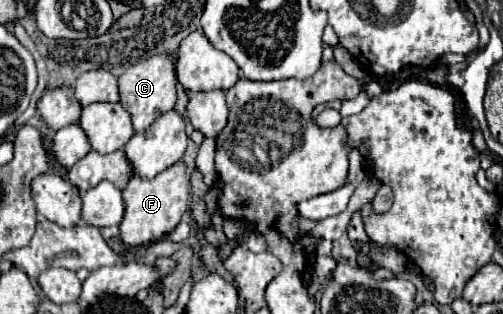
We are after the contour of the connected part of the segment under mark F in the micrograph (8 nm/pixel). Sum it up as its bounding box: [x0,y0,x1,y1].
[120,160,190,248]

